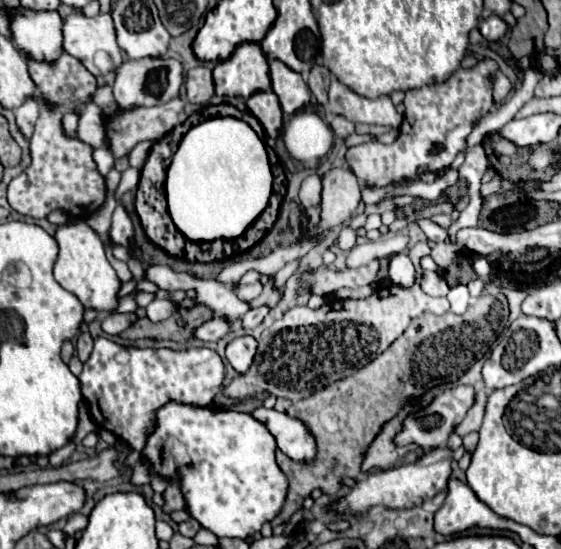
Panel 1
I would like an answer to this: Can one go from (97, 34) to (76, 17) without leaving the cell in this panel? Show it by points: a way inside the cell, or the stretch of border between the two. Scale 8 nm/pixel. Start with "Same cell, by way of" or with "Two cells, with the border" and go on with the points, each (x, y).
Same cell, by way of (86, 28)

